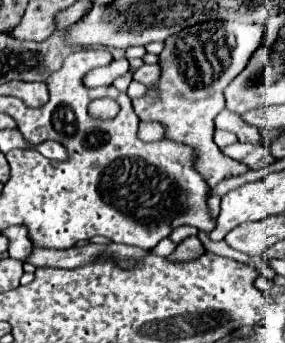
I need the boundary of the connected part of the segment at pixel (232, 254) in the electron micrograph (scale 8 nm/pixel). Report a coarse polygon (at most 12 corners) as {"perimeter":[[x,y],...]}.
{"perimeter":[[199,231],[198,238],[206,251],[236,261],[254,264],[262,261],[229,247],[224,240],[214,242]]}

